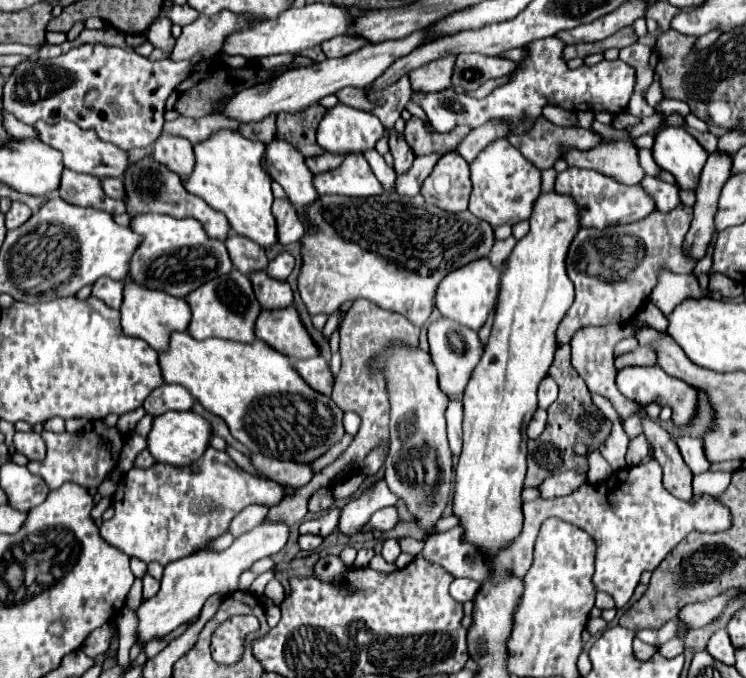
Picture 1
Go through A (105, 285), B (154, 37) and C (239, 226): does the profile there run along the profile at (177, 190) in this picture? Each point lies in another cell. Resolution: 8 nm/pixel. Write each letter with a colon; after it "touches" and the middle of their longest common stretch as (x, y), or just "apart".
A: apart
B: apart
C: touches (207, 204)

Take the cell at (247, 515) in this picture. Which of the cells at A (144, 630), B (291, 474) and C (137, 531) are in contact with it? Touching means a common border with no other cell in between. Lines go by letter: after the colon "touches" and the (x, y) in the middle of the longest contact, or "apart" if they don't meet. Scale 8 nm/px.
A: touches (249, 530)
B: apart
C: touches (246, 508)

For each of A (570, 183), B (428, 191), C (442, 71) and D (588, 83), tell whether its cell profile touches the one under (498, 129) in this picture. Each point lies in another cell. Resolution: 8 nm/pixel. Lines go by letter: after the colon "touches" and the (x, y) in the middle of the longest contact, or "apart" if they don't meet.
A: apart
B: touches (461, 156)
C: apart
D: touches (492, 120)

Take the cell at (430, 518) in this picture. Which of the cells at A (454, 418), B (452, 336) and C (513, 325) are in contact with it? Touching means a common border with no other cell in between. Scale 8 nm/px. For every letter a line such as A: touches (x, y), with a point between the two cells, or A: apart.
A: touches (446, 428)
B: touches (436, 374)
C: touches (453, 487)

